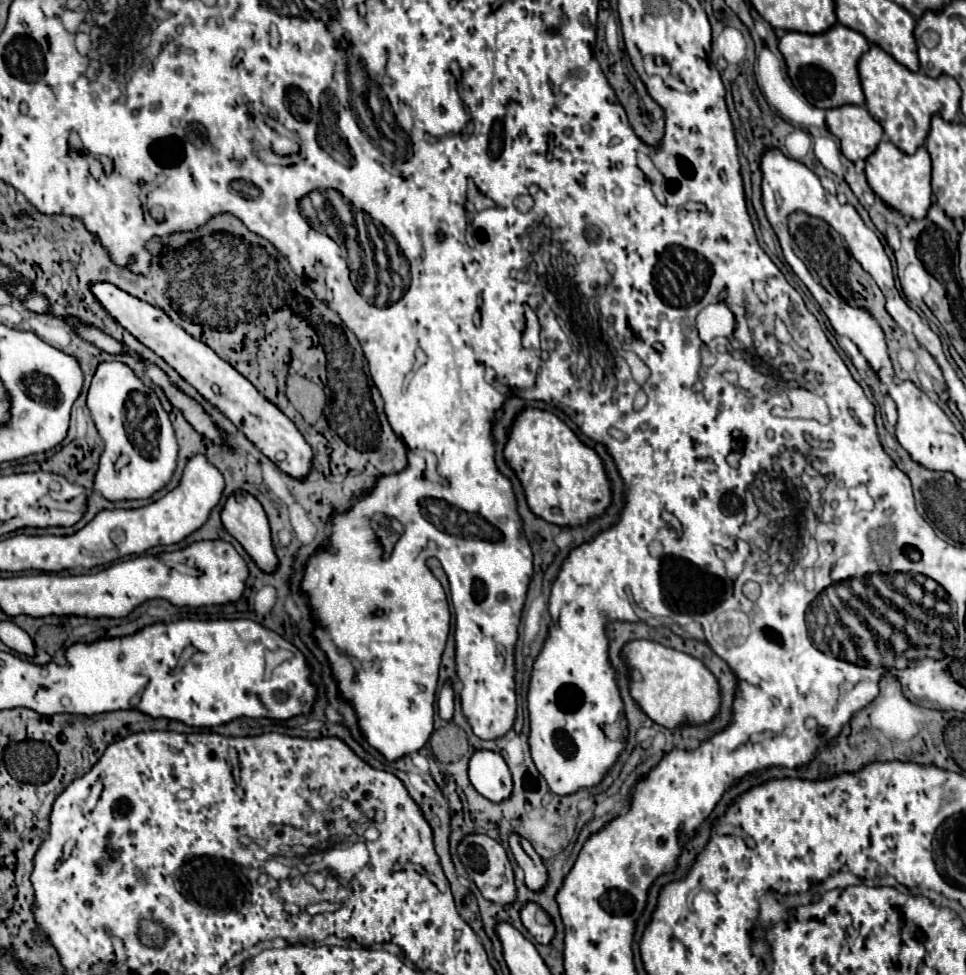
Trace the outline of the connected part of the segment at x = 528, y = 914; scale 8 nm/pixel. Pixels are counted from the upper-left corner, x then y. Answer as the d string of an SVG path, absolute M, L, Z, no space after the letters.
M528 902L524 908L522 908L522 914L520 914L524 926L528 928L528 932L540 942L540 944L550 944L552 938L556 936L556 928L550 920L550 916L534 902Z

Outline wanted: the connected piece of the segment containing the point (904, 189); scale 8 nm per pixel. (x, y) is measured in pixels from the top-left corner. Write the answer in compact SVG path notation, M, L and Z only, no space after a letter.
M882 140L876 150L866 158L866 178L876 196L880 196L888 206L896 208L902 216L924 218L932 204L930 188L930 154L920 146L914 154L906 154L896 148L890 140Z

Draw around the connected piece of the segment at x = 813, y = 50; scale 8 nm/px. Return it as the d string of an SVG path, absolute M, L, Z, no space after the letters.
M840 22L822 34L786 32L778 44L792 84L808 98L810 104L822 110L836 108L840 104L864 104L864 94L858 80L858 60L868 48L870 44L860 32L846 28Z

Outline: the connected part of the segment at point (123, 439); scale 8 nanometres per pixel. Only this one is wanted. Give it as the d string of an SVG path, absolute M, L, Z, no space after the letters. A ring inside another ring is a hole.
M104 362L94 374L88 392L88 406L92 420L104 440L104 451L98 466L100 494L110 502L120 502L144 500L160 492L176 470L178 444L170 418L156 392L146 386L128 366L120 362ZM142 448L146 450L146 458Z

